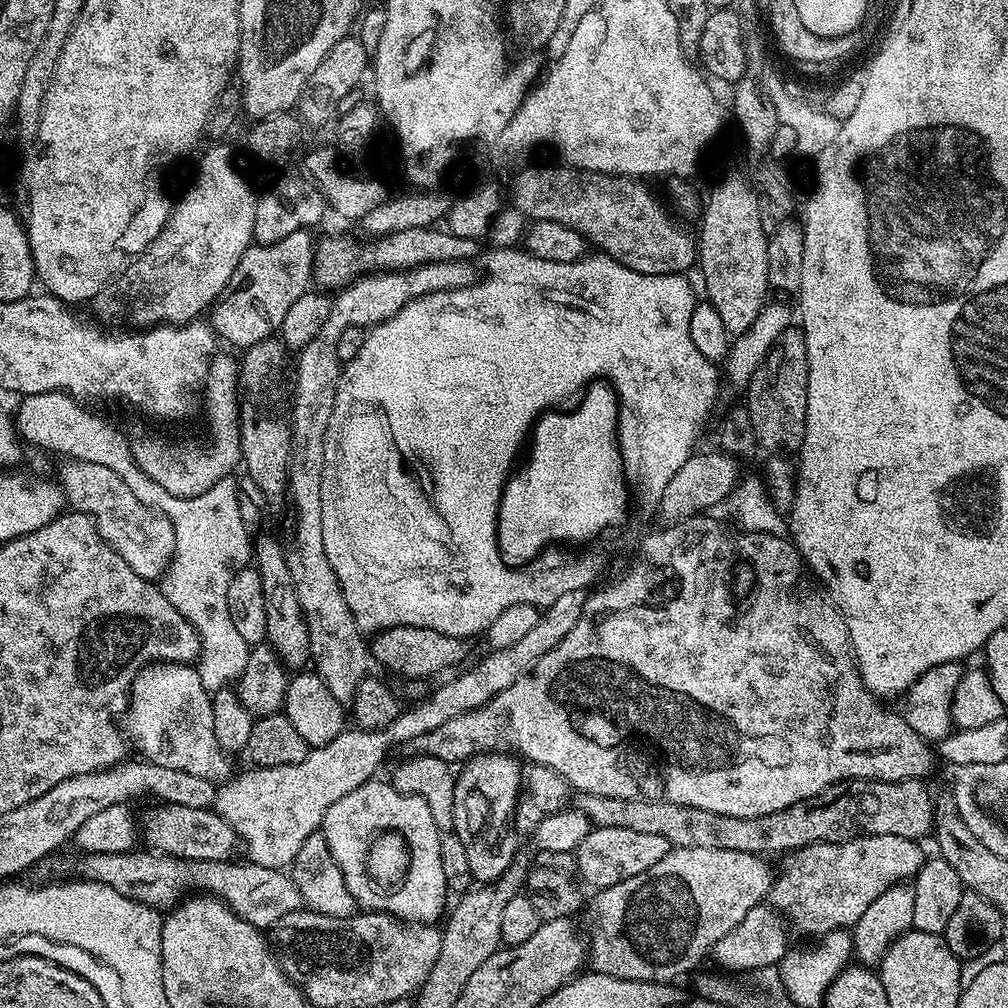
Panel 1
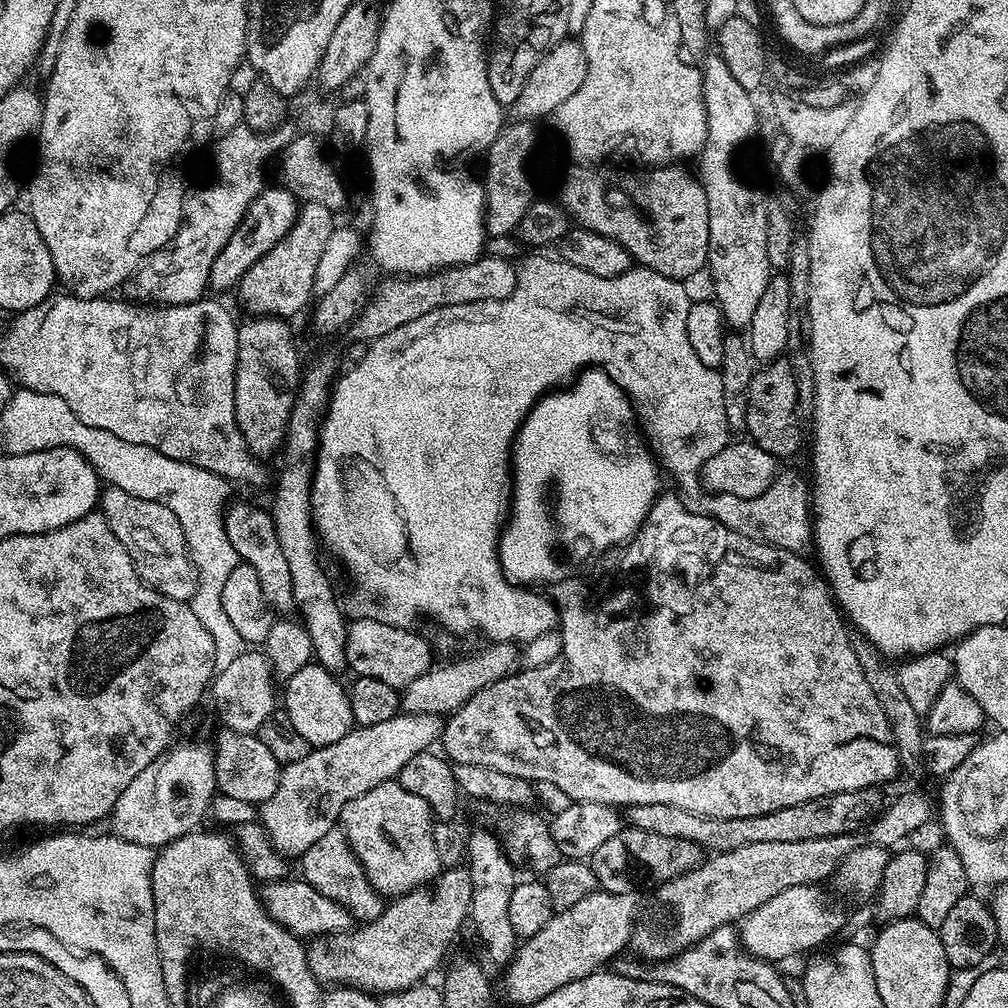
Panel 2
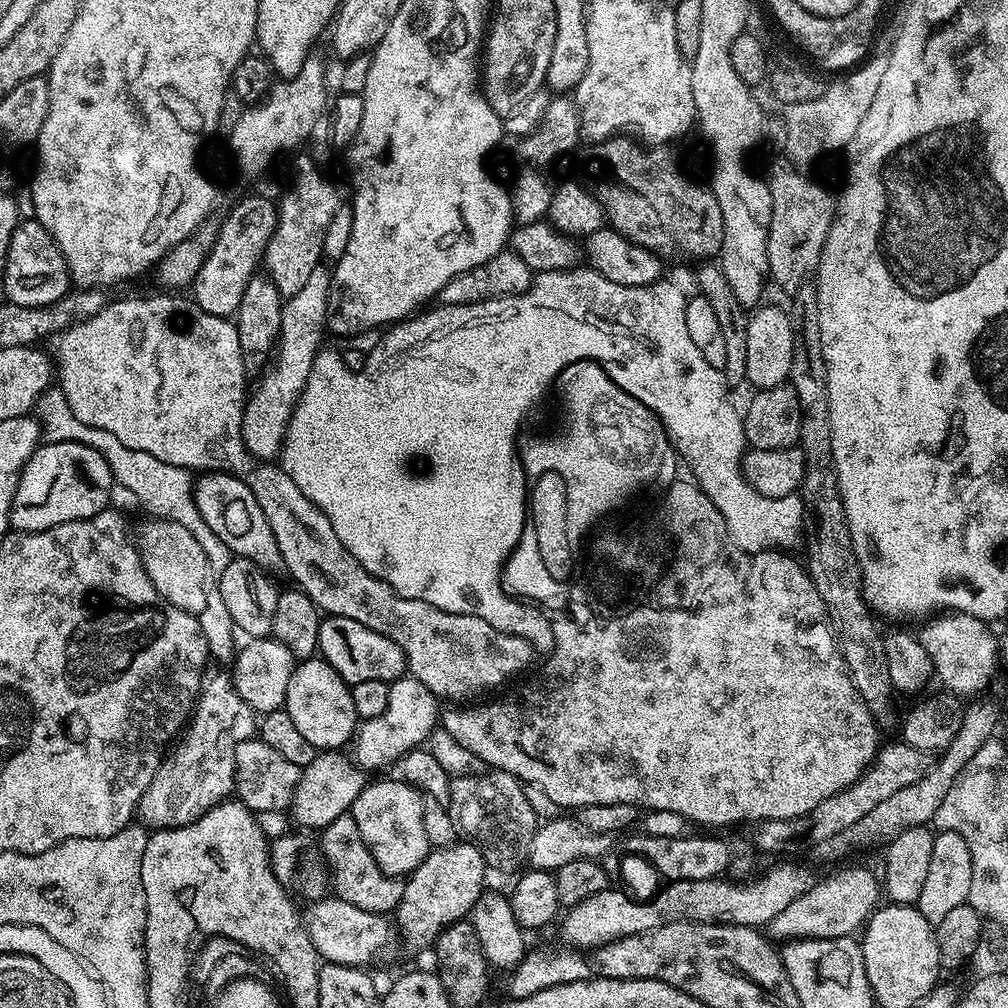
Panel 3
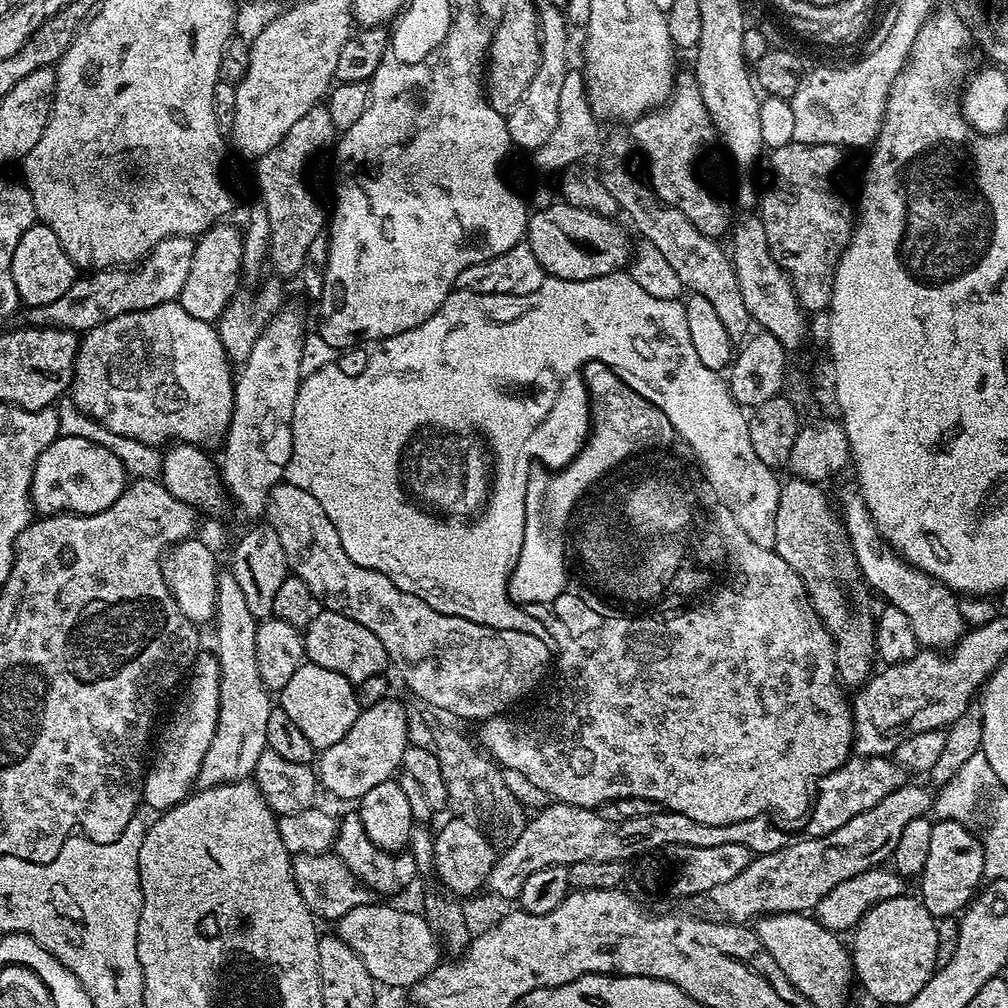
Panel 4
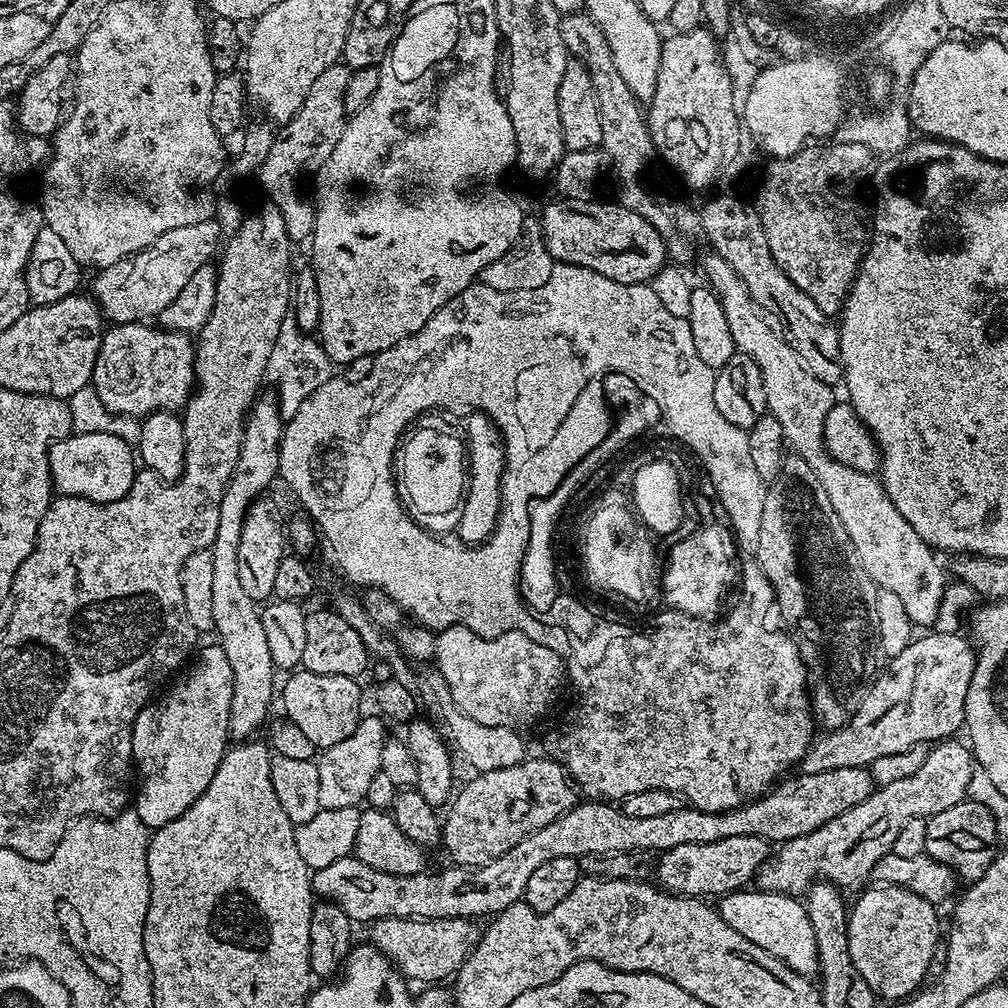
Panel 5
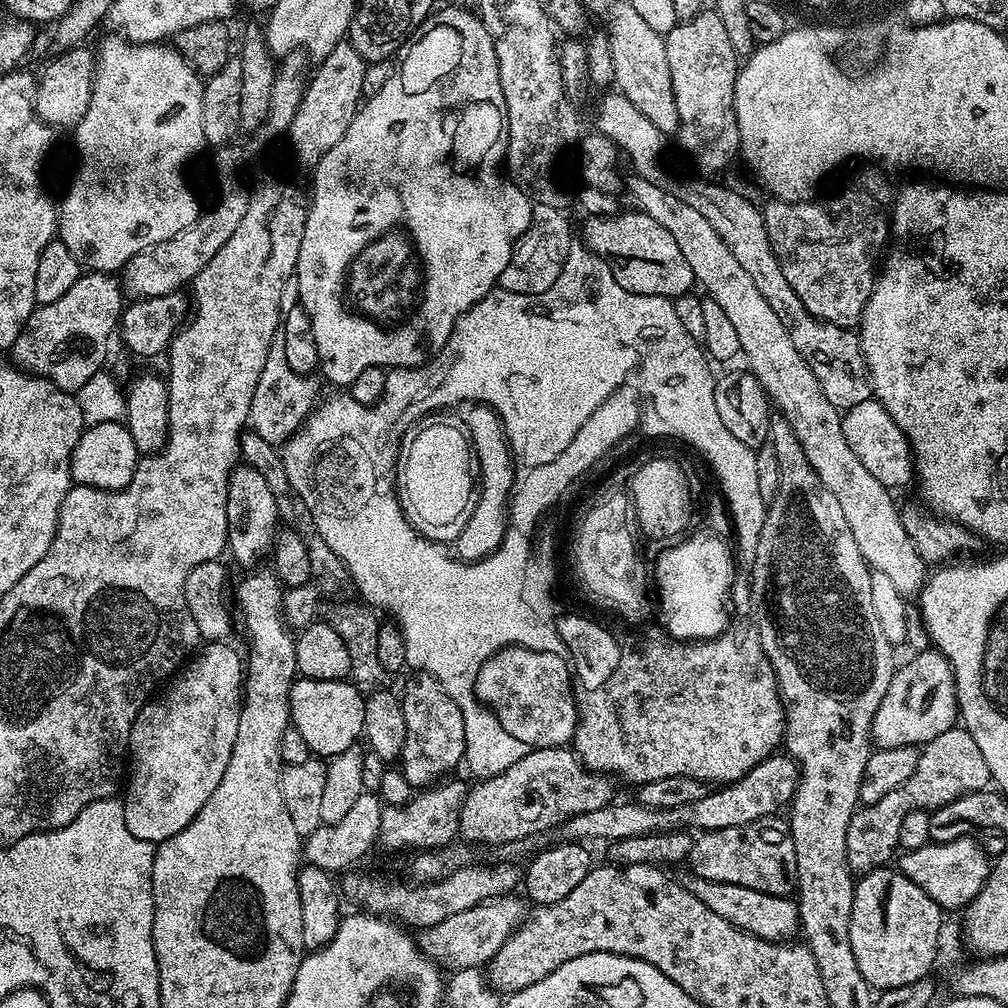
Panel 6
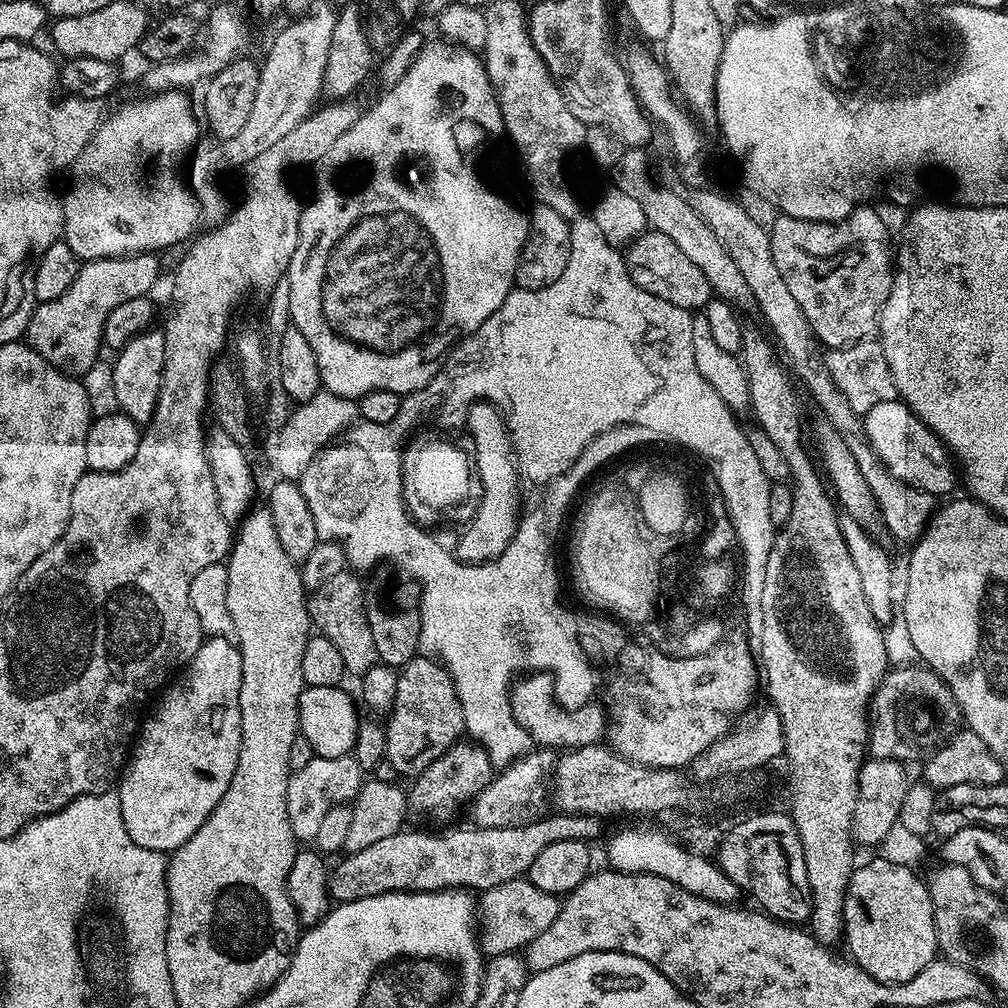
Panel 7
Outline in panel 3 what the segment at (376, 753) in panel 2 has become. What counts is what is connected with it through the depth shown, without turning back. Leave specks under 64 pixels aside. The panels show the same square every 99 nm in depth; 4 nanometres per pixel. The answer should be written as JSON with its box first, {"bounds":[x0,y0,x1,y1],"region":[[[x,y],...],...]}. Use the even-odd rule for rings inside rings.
{"bounds":[290,750,366,830],"region":[[[336,750],[321,751],[314,758],[314,762],[307,764],[301,771],[300,781],[294,790],[290,805],[291,819],[295,823],[297,820],[301,829],[323,830],[327,824],[334,822],[334,818],[345,815],[363,790],[366,783],[365,773],[351,762],[345,760],[344,764],[340,755]]]}

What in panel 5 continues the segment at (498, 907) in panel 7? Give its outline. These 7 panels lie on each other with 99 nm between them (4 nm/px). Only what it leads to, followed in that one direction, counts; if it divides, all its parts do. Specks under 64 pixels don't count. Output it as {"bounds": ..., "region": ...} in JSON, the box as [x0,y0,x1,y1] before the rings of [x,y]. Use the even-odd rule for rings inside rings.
{"bounds":[367,918,481,986],"region":[[[382,918],[371,921],[367,939],[373,948],[380,951],[389,962],[396,967],[397,972],[409,982],[421,980],[421,985],[432,986],[444,979],[455,977],[460,968],[471,956],[472,951],[480,943],[481,929],[476,929],[475,919],[438,918],[437,920],[411,920],[410,918]]]}

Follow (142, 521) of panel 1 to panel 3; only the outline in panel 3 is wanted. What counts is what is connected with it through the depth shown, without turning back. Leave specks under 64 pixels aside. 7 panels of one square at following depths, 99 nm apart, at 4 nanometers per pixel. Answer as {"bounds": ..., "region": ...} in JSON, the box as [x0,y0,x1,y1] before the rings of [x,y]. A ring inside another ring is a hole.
{"bounds":[134,518,210,614],"region":[[[148,518],[140,528],[140,533],[135,533],[134,543],[140,551],[140,561],[150,578],[154,582],[154,590],[170,602],[170,606],[178,606],[178,610],[198,614],[206,610],[206,598],[210,591],[208,576],[210,569],[206,550],[198,546],[198,538],[173,520],[163,518]]]}

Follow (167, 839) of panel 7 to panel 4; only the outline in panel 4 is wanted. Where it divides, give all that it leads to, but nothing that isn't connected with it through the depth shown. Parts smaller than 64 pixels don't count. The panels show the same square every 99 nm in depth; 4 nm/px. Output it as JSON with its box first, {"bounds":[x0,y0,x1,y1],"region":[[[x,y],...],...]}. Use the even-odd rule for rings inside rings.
{"bounds":[142,650,220,813],"region":[[[201,650],[196,653],[196,661],[192,663],[183,688],[184,693],[172,712],[172,721],[160,736],[156,757],[153,760],[151,757],[142,785],[143,803],[156,808],[157,813],[168,811],[193,791],[206,750],[210,750],[210,742],[214,740],[220,709],[220,659],[215,651]]]}

